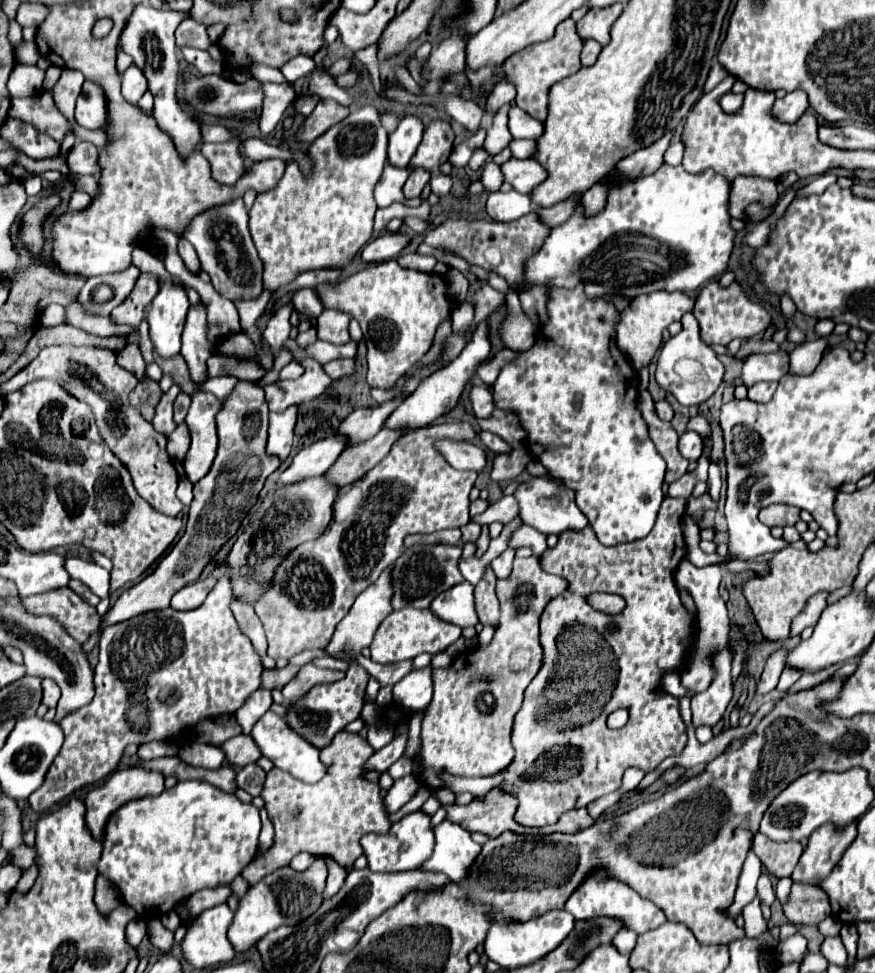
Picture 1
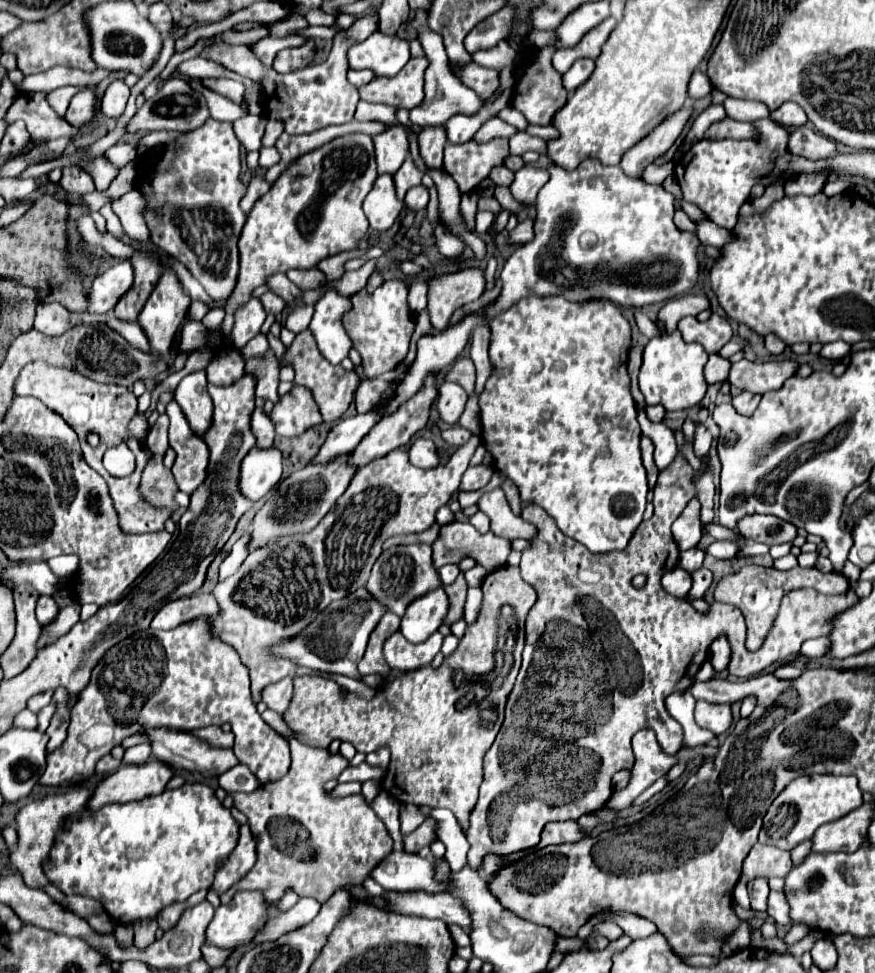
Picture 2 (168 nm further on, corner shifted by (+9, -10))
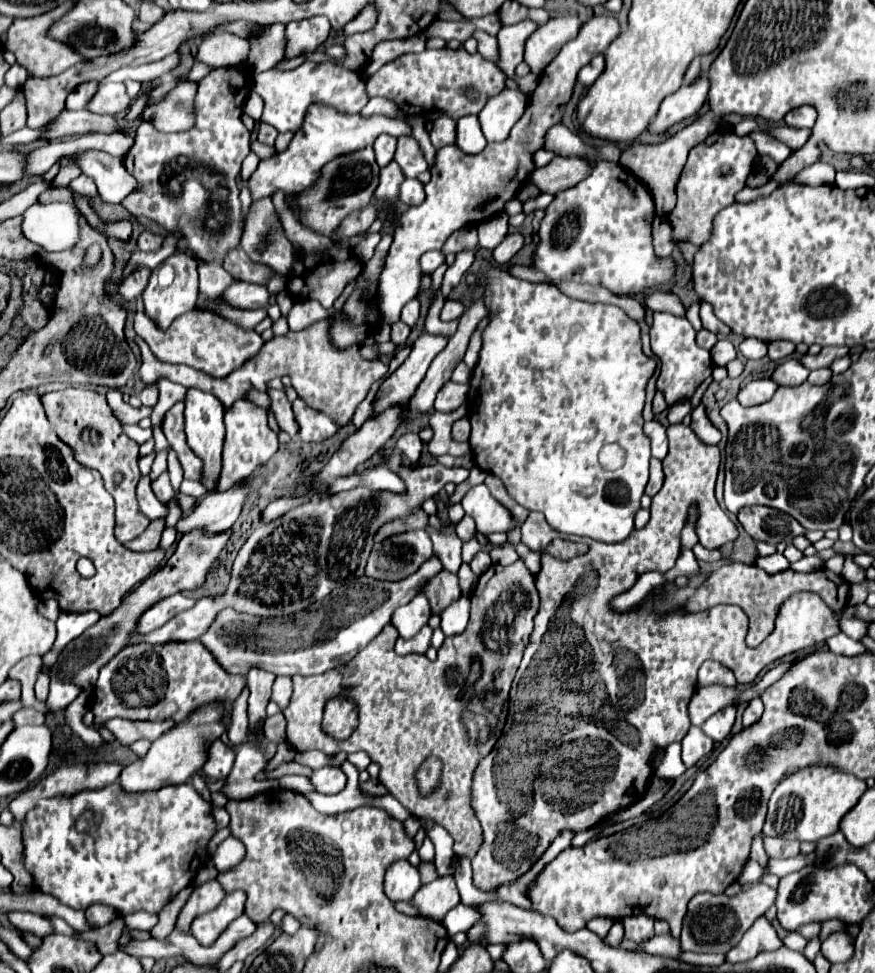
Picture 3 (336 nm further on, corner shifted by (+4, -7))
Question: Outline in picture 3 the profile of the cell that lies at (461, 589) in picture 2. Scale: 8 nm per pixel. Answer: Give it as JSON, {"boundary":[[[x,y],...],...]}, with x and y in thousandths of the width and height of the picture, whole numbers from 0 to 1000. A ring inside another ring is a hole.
{"boundary":[[[503,587],[501,591],[496,591],[496,595],[491,595],[487,599],[482,609],[489,614],[489,618],[494,622],[494,630],[505,632],[505,628],[514,620],[526,616],[526,612],[528,612],[528,605],[523,601],[523,591],[519,591],[514,587]]]}

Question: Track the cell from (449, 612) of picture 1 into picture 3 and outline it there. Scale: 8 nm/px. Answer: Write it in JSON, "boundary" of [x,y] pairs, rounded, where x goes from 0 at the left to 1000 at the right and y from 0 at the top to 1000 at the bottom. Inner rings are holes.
{"boundary":[[[475,612],[466,622],[459,622],[450,628],[450,642],[457,651],[457,655],[473,655],[478,653],[478,649],[489,642],[489,636],[494,634],[491,628],[491,618],[485,612]]]}

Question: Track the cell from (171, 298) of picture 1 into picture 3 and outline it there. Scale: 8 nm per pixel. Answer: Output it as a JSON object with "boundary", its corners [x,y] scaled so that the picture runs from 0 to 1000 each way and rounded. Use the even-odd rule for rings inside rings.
{"boundary":[[[201,258],[199,262],[194,262],[185,272],[181,272],[174,283],[171,283],[171,291],[165,297],[165,316],[167,316],[167,324],[171,328],[176,328],[176,332],[181,332],[181,336],[190,338],[194,336],[194,332],[203,326],[210,324],[213,320],[224,318],[224,309],[226,309],[226,268],[215,262],[215,258]]]}

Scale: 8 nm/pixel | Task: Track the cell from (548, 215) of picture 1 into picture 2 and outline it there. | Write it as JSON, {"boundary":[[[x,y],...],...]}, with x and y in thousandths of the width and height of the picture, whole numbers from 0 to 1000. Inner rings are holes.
{"boundary":[[[598,226],[591,230],[589,236],[582,238],[582,251],[600,251],[609,247],[609,226]]]}

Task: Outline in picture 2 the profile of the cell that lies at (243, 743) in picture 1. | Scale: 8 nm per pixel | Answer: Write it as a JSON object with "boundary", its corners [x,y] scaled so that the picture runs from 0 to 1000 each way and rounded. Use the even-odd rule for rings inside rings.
{"boundary":[[[173,748],[173,750],[166,750],[163,754],[173,761],[175,777],[179,781],[191,783],[198,789],[207,789],[207,791],[216,791],[221,795],[230,795],[232,800],[239,800],[239,802],[253,798],[255,793],[259,793],[262,789],[266,789],[269,785],[273,785],[273,781],[266,775],[266,771],[241,767],[239,763],[225,758],[218,752],[207,752],[207,750],[195,750],[195,748]]]}

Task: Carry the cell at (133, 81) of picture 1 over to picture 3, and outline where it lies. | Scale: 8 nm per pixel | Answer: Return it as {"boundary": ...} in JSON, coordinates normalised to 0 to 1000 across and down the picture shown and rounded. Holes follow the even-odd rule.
{"boundary":[[[117,85],[110,94],[110,98],[105,100],[105,104],[101,106],[101,112],[107,116],[139,116],[149,110],[149,100],[144,96],[142,85]]]}

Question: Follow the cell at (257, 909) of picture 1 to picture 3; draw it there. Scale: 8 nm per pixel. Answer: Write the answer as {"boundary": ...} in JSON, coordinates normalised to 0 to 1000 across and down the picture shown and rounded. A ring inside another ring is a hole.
{"boundary":[[[279,916],[261,918],[245,936],[222,945],[219,961],[226,965],[229,971],[245,969],[249,965],[249,961],[254,961],[254,957],[267,945],[272,945],[272,940],[279,938],[279,928],[281,928],[281,918]]]}

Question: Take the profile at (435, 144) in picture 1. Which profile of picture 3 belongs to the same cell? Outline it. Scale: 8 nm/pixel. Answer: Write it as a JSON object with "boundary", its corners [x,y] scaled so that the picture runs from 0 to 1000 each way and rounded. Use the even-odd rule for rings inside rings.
{"boundary":[[[503,118],[496,124],[496,131],[491,135],[491,145],[494,145],[498,155],[505,153],[507,149],[519,147],[519,131],[521,131],[521,124],[514,120],[507,120],[507,118]]]}

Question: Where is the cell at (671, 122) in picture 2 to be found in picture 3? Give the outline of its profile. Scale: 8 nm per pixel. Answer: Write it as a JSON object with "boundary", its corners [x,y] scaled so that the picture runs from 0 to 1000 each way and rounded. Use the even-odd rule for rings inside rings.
{"boundary":[[[802,77],[795,85],[791,85],[789,89],[777,89],[770,98],[763,98],[757,104],[757,110],[752,114],[752,118],[747,120],[747,124],[743,126],[743,137],[759,137],[763,135],[768,128],[777,126],[779,122],[786,120],[795,120],[798,114],[802,112],[807,98],[809,98],[809,81]]]}

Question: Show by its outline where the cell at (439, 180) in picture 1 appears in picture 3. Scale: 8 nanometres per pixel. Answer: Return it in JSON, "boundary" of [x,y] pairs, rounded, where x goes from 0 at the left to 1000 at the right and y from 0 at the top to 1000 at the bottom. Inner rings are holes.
{"boundary":[[[464,184],[457,190],[457,207],[464,211],[478,211],[485,202],[485,190],[478,184]]]}

